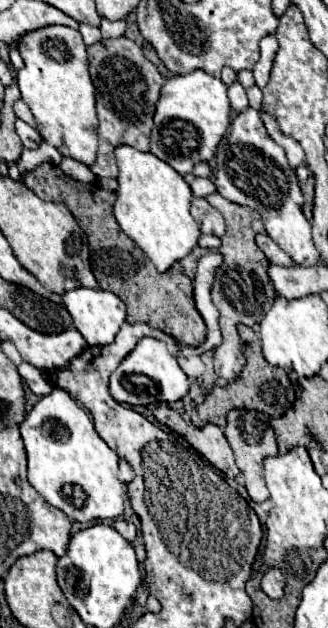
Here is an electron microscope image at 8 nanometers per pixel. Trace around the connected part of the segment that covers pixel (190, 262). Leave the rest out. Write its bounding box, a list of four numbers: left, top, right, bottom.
[181,248,203,274]

